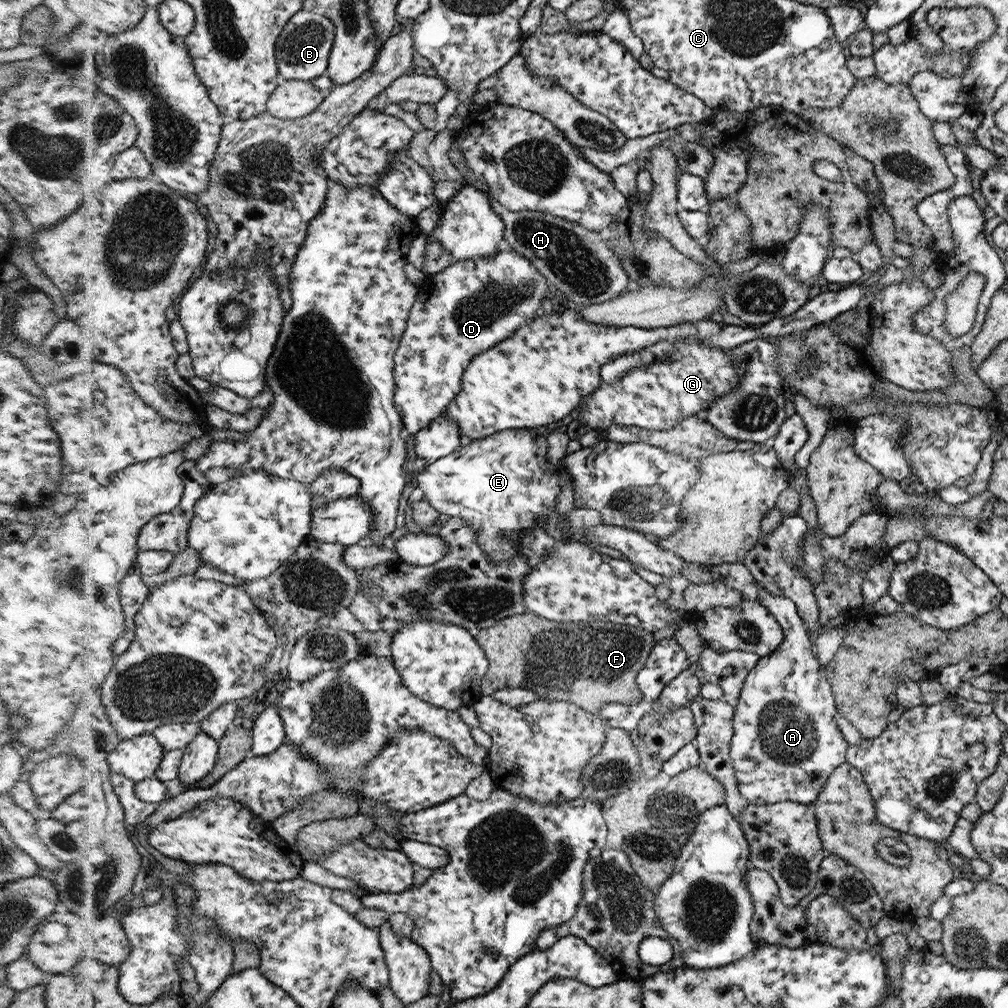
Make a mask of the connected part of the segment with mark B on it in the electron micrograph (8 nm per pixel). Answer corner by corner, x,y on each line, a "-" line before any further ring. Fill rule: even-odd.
304,9
288,23
279,38
280,72
285,80
314,80
328,74
335,42
335,25
331,17
316,9

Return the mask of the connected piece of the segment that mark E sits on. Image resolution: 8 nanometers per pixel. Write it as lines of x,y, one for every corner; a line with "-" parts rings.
511,429
506,431
500,431
494,435
487,436
486,438
473,440
470,444
460,447
455,450
452,454
448,456
439,458
435,461
426,461
425,467
422,467
417,473
414,474
414,484
419,488
419,494
416,497
425,498
426,502
433,506
440,514
447,514
450,517
461,518
470,524
472,528
475,528
475,535
479,536
479,544
482,545
483,552
487,553
487,556
491,557
493,562
501,562
501,560
509,560
515,555
515,549
517,543
519,543
520,536
523,535
525,530
528,528
536,528
536,526
541,526
543,522
547,522
548,518
552,512
557,510
557,498
560,492
560,480
558,480
558,475
552,476
550,474
550,469
542,470
542,464
546,462
546,438
544,435
539,433
533,433
529,429

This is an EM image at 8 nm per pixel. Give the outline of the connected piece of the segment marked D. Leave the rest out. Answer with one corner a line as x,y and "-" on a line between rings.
505,247
492,260
462,260
453,263
436,276
430,275
418,292
418,299
411,308
406,334
395,352
394,400
403,417
404,428
415,435
426,428
434,419
447,412
463,390
463,372
471,360
481,352
502,343
520,326
536,317
539,309
554,296
547,279
530,260

